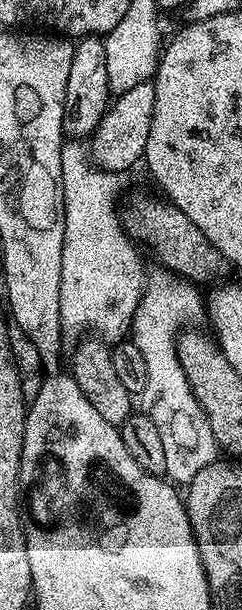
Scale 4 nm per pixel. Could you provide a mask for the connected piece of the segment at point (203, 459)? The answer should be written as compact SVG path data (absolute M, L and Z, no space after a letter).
M175 281L179 283L159 283L153 289L143 292L141 301L137 305L135 319L131 323L131 335L137 349L141 349L141 358L145 361L145 366L149 368L149 385L145 385L141 396L143 402L142 410L157 425L157 430L161 432L161 442L165 445L165 475L172 484L186 485L205 469L205 465L216 462L220 454L219 445L213 437L213 429L197 397L193 397L193 389L187 384L185 369L181 369L179 354L175 348L175 340L180 331L188 325L195 325L200 318L205 315L205 299L198 286L192 285L187 281Z

